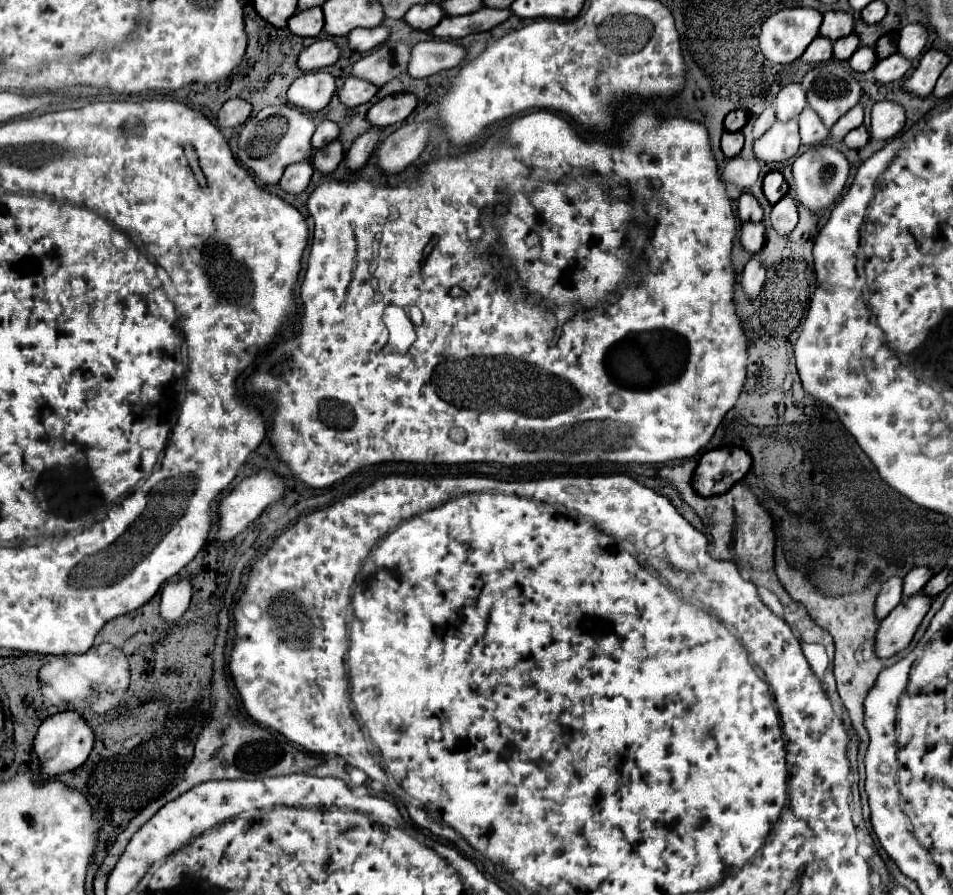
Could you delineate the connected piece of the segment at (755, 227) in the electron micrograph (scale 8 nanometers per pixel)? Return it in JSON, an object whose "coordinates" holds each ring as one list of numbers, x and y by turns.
{"coordinates":[[749,221,741,227,741,245,751,255,757,255,763,249,765,237,767,237,767,229,763,223,751,223]]}

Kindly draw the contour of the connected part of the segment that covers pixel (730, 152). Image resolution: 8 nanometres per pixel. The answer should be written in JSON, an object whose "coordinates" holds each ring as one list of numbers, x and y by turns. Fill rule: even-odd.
{"coordinates":[[725,131,721,137,721,149,723,149,725,157,737,157,739,151,743,149,743,133,741,131,737,131,737,133]]}

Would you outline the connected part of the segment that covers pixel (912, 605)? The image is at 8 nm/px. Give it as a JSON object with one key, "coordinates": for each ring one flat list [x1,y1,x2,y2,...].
{"coordinates":[[923,593,905,597,901,605,895,611,891,611,887,619,881,621,881,627,877,631,875,655,887,659,903,651,911,643,929,607,931,607,931,599,925,597]]}

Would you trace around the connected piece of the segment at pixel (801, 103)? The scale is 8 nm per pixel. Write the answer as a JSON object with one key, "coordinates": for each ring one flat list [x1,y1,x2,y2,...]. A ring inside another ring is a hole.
{"coordinates":[[789,83,785,85,779,95,775,97,775,115,777,121,789,121,799,117,799,113,805,109,805,93,799,83]]}

